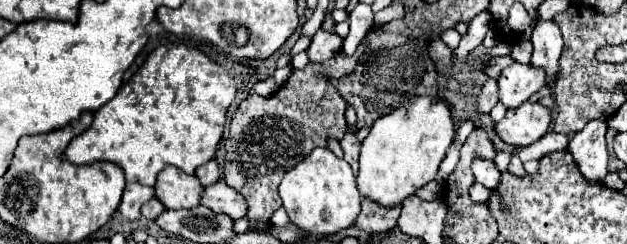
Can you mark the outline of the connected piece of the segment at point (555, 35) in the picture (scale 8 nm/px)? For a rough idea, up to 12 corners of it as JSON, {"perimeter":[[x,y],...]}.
{"perimeter":[[554,20],[536,22],[530,64],[546,70],[546,84],[556,80],[564,48]]}

